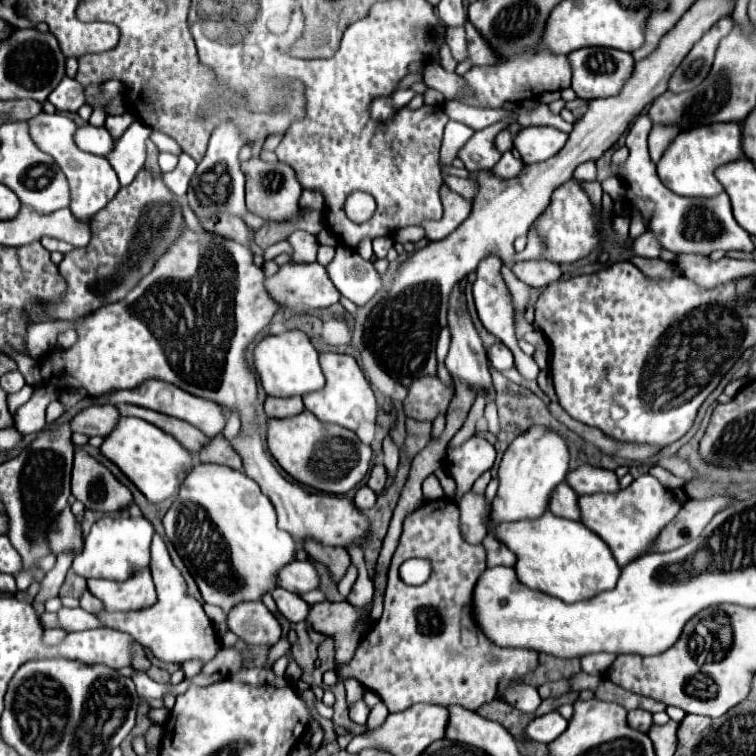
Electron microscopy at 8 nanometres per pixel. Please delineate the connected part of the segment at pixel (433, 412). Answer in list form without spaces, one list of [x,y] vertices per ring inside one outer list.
[[[438,377],[436,379],[416,379],[408,389],[408,397],[404,401],[404,409],[408,417],[434,421],[438,413],[446,413],[448,403],[454,391],[446,387]]]

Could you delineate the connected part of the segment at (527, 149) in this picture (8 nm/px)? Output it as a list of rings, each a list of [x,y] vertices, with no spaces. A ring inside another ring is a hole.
[[[524,127],[514,137],[514,147],[518,149],[526,165],[540,163],[554,157],[566,143],[568,135],[554,127]]]

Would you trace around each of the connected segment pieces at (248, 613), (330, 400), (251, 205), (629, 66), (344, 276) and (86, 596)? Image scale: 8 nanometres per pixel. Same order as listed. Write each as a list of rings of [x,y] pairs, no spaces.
[[[262,601],[238,603],[232,607],[228,613],[228,627],[252,645],[274,645],[282,635],[280,623]]]
[[[322,353],[320,355],[320,365],[326,375],[326,385],[324,389],[304,395],[304,405],[308,411],[312,411],[320,421],[324,423],[334,423],[340,427],[346,427],[350,431],[356,431],[360,421],[372,421],[376,423],[378,417],[378,403],[374,397],[374,391],[370,383],[366,381],[360,365],[352,355],[338,355],[338,353]]]
[[[252,157],[242,163],[242,171],[246,175],[248,211],[260,215],[262,219],[288,219],[288,215],[292,215],[292,211],[296,211],[300,195],[302,195],[302,185],[296,179],[296,173],[288,163],[280,163],[280,161],[264,163],[260,157]]]
[[[584,47],[576,49],[568,55],[572,65],[572,89],[580,99],[596,99],[596,97],[612,97],[618,95],[624,83],[630,79],[634,71],[634,57],[620,49],[608,47]]]
[[[336,247],[336,255],[326,265],[326,271],[340,295],[356,305],[368,303],[382,289],[382,279],[372,261],[364,261],[350,247]]]
[[[84,591],[82,597],[80,597],[80,607],[86,609],[86,611],[90,611],[90,613],[96,613],[96,611],[102,609],[102,603],[90,591]]]

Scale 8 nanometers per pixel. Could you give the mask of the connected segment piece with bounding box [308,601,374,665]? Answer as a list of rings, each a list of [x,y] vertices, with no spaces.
[[[348,601],[342,603],[316,603],[310,607],[308,613],[308,621],[312,623],[312,627],[328,637],[334,639],[336,643],[336,661],[340,665],[346,665],[352,657],[354,651],[360,643],[360,633],[358,633],[358,623],[370,615],[372,605],[366,607],[354,607]]]

